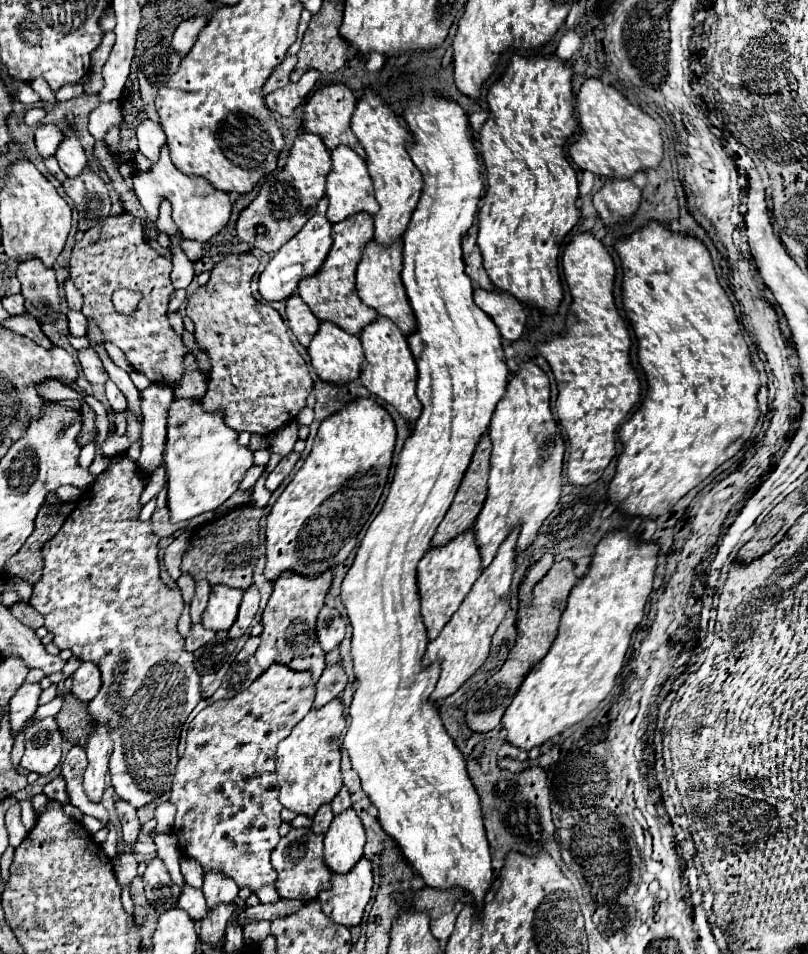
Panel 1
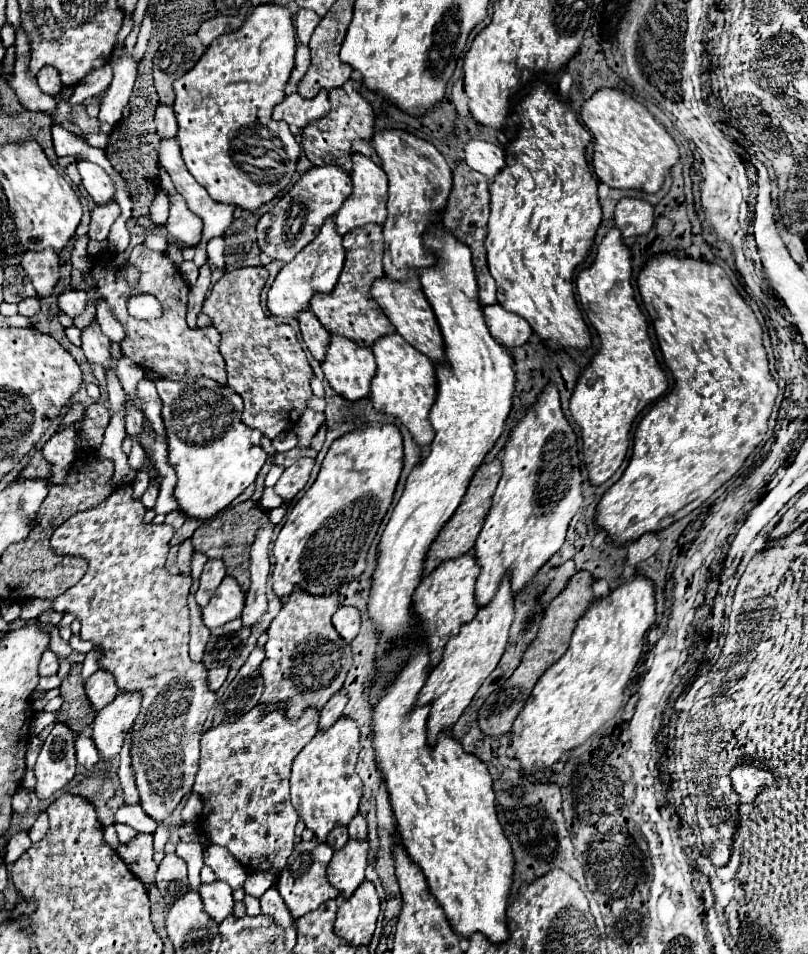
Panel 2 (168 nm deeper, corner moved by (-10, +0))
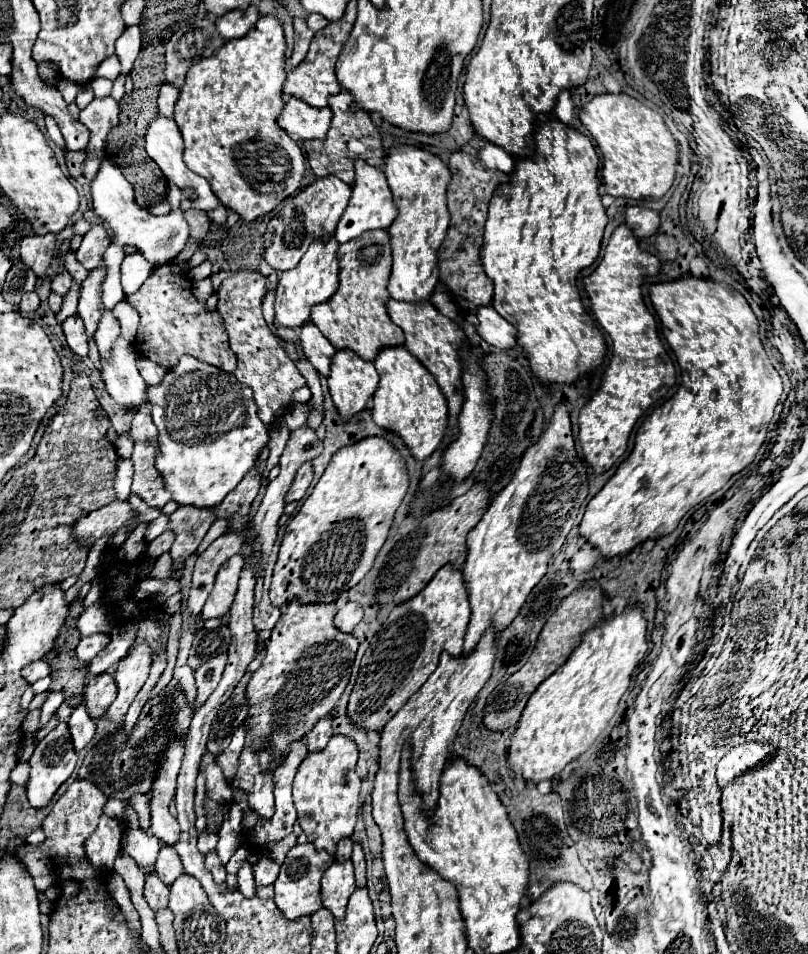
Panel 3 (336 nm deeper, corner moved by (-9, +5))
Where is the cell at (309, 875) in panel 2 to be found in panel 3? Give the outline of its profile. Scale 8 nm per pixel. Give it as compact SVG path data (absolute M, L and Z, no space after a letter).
M297 844L295 848L291 848L287 852L285 862L281 864L281 872L275 880L275 904L277 908L285 914L285 918L295 920L299 916L309 916L311 912L321 908L321 876L325 872L325 868L329 868L329 864L333 862L333 856L329 856L327 852L317 852L313 848L313 844Z

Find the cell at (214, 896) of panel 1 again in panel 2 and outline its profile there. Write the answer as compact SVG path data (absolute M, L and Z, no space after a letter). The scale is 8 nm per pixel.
M204 845L204 863L214 869L218 881L226 881L232 889L242 887L246 881L246 869L234 859L226 849L220 849L218 845Z

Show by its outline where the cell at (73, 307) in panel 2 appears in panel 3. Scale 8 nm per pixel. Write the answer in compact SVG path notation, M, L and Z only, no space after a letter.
M61 270L61 272L55 276L51 288L53 288L55 294L59 294L61 298L65 298L65 294L69 294L69 290L71 290L71 276L69 276L69 272L67 272L67 270Z

